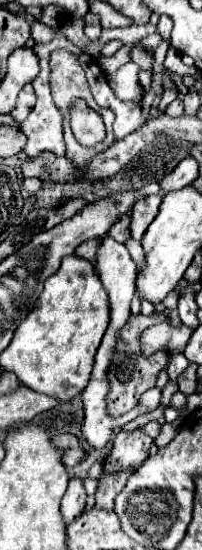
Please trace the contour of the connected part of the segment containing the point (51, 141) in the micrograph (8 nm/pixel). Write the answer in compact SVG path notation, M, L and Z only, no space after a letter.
M56 36L52 42L48 42L48 44L34 44L34 50L36 50L36 56L40 58L40 74L38 74L38 78L32 82L32 86L34 86L34 92L36 92L36 106L32 108L32 112L30 112L30 116L20 124L22 126L22 132L28 136L28 144L26 144L26 148L24 148L24 152L32 158L32 156L36 156L36 154L40 154L40 152L44 152L44 150L50 150L50 152L54 152L54 154L58 154L58 156L64 156L66 154L66 142L64 142L64 132L62 132L62 116L58 114L58 108L54 106L54 102L52 102L52 96L50 96L50 54L54 52L54 50L58 50L58 48L66 48L66 50L70 50L72 54L80 54L80 50L72 44L72 42L68 42L64 36Z

